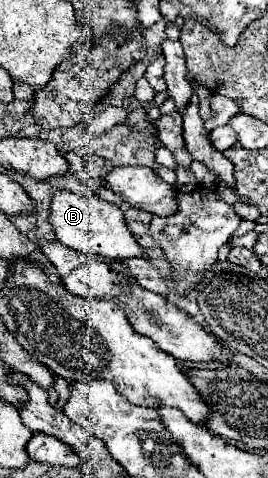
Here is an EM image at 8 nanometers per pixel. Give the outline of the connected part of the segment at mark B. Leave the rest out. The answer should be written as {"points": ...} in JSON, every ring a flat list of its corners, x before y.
{"points":[[56,189,52,191,52,205,48,217,56,239,76,251,102,255,108,259,130,259,130,257,146,257,146,251,136,243,132,233,128,231,120,207,100,199,100,197,84,197,80,193]]}

